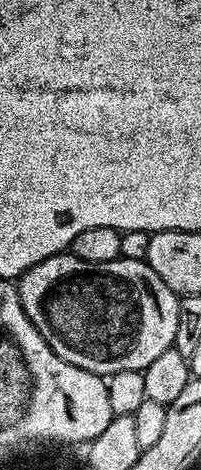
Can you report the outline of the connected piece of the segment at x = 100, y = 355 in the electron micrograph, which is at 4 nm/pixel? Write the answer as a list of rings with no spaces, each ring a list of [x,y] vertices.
[[[69,250],[57,252],[52,258],[44,258],[44,262],[36,262],[36,266],[32,266],[25,274],[17,277],[16,287],[20,306],[24,306],[24,314],[28,314],[32,326],[36,326],[36,330],[40,330],[44,342],[48,342],[48,346],[61,360],[72,366],[80,366],[80,370],[94,372],[103,378],[108,378],[120,370],[145,372],[148,366],[152,366],[152,362],[156,362],[156,358],[160,358],[160,354],[164,354],[169,348],[174,347],[179,293],[173,292],[160,278],[160,274],[156,274],[156,270],[152,270],[152,266],[147,264],[145,260],[119,258],[112,262],[84,262],[81,258],[73,256]]]

